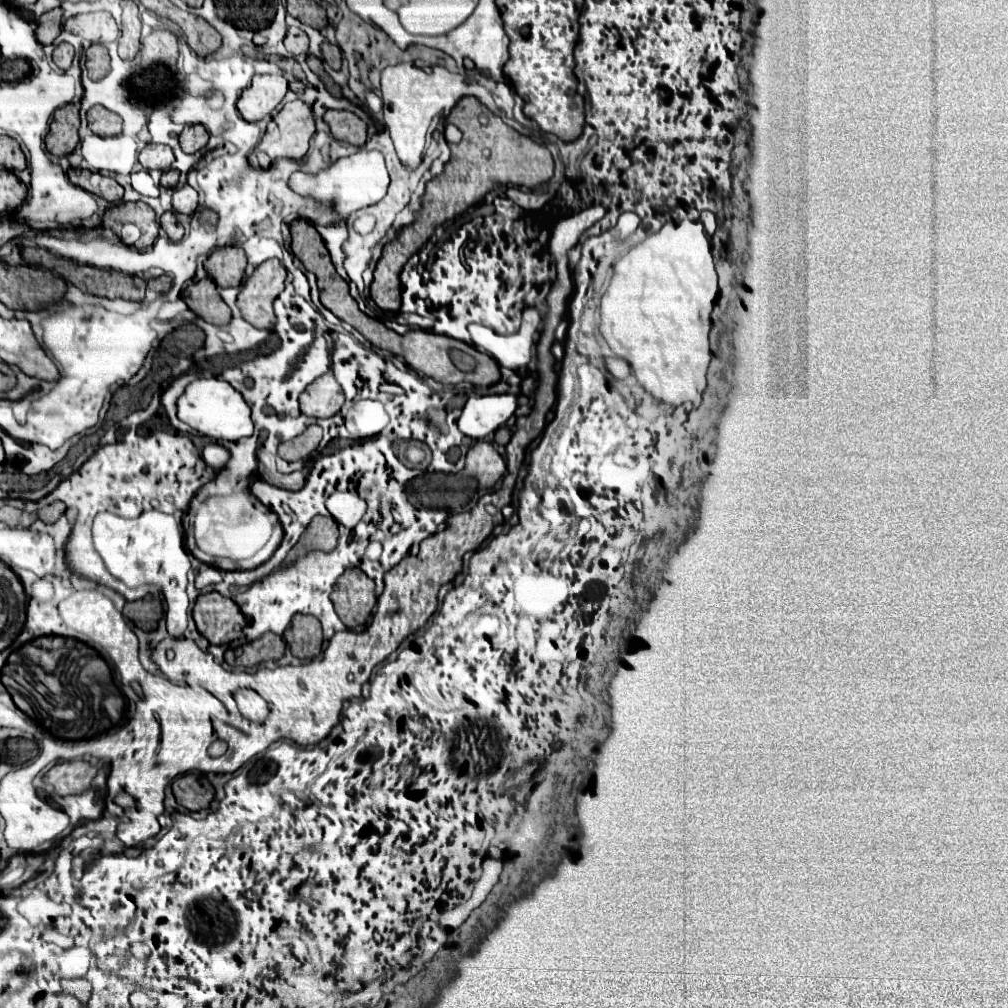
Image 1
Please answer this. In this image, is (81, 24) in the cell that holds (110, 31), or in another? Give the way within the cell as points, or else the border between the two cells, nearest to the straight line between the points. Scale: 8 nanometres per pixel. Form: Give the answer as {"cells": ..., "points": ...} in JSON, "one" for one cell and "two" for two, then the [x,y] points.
{"cells":"one","points":[[96,24]]}

